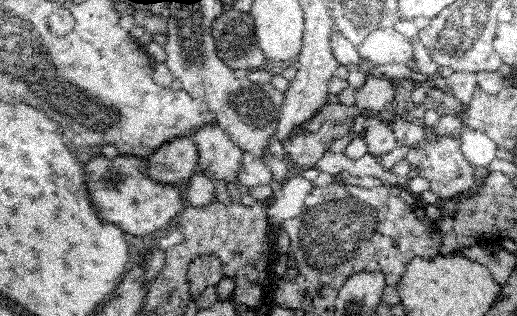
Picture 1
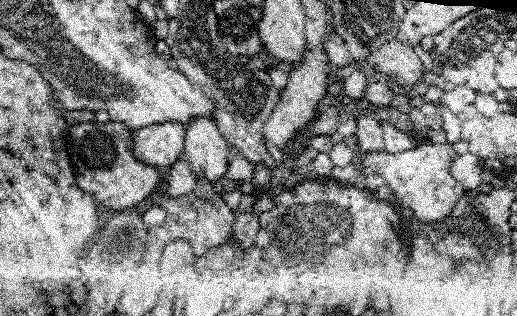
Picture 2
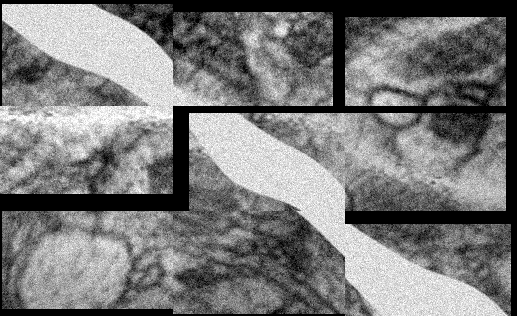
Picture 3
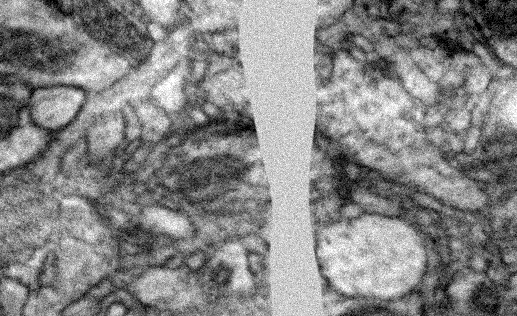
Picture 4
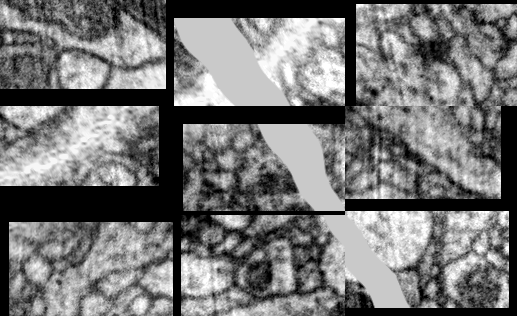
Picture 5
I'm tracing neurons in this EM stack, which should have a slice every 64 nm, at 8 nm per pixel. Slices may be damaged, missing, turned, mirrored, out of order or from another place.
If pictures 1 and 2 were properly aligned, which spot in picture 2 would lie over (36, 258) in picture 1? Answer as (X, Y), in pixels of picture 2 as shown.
(10, 217)

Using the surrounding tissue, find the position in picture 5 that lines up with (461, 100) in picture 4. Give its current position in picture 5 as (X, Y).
(513, 91)

